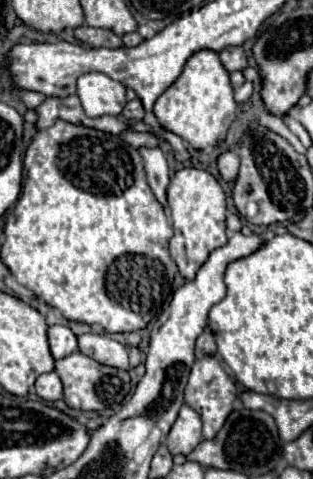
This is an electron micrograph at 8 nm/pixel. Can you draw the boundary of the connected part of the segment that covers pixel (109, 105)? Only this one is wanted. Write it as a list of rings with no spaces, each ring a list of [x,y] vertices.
[[[102,72],[82,74],[76,82],[76,94],[86,116],[90,118],[104,114],[118,116],[122,106],[126,106],[126,88]]]

